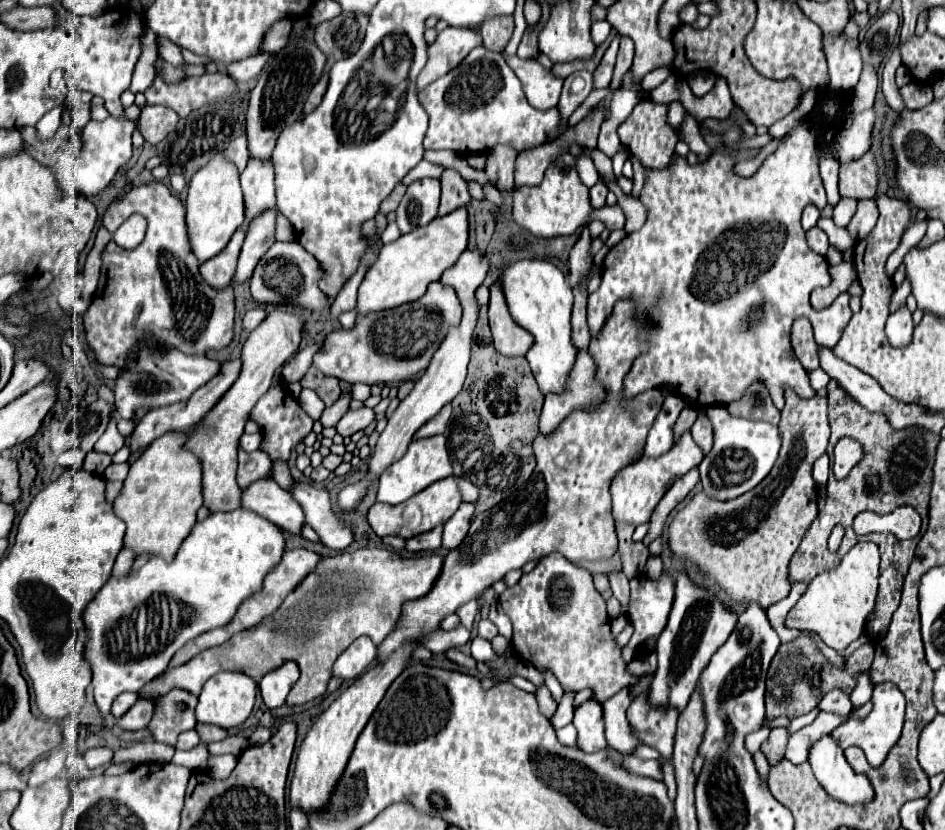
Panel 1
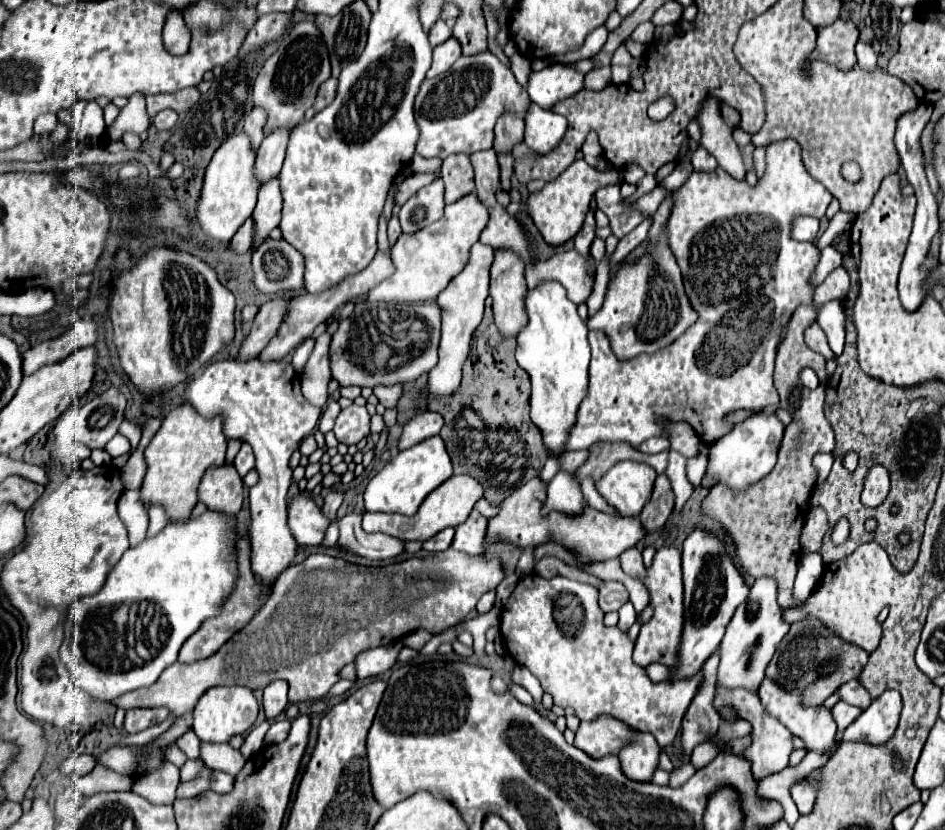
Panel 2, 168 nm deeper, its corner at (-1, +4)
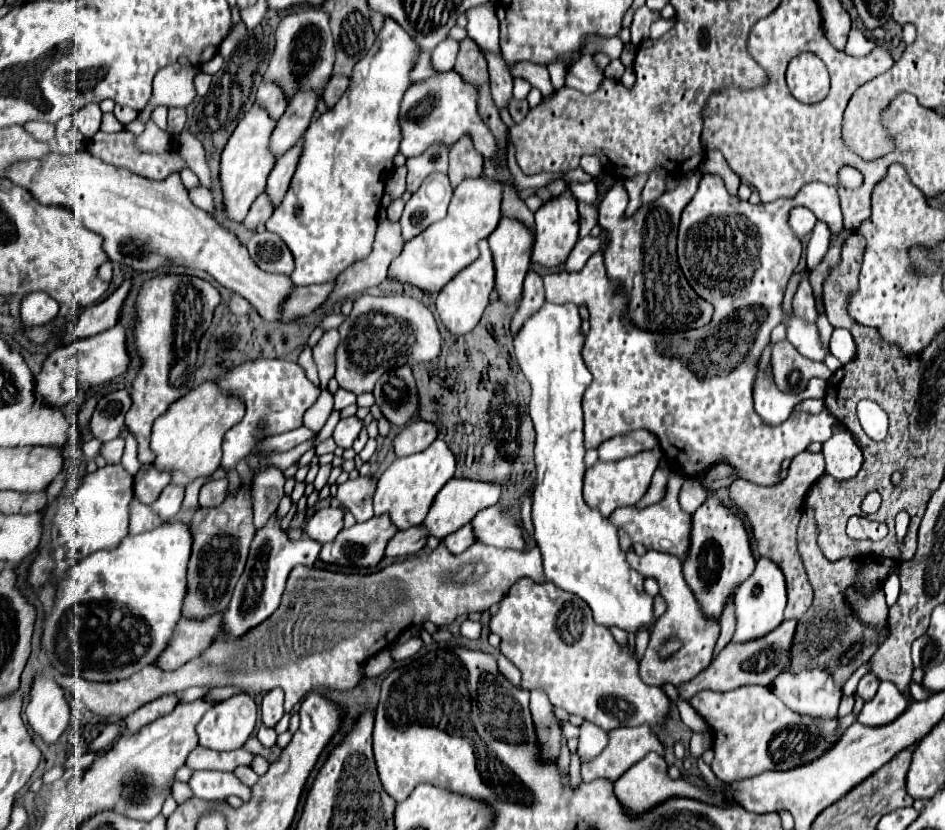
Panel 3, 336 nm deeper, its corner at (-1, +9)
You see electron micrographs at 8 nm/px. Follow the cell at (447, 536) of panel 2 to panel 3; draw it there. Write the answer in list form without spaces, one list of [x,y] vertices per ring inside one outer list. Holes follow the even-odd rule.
[[[467,524],[467,526],[463,526],[461,530],[449,534],[449,536],[445,538],[445,544],[447,544],[449,552],[453,552],[453,554],[461,554],[461,552],[465,552],[469,546],[473,546],[473,544],[475,544],[475,534],[473,534],[471,524]]]

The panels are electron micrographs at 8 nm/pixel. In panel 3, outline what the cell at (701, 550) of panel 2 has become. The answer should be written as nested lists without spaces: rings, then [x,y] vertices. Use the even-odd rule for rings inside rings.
[[[709,496],[693,514],[691,548],[683,562],[685,580],[705,614],[711,618],[719,618],[725,608],[725,598],[729,598],[733,590],[737,590],[739,584],[749,578],[753,568],[755,556],[751,552],[749,534],[743,520],[715,496]]]

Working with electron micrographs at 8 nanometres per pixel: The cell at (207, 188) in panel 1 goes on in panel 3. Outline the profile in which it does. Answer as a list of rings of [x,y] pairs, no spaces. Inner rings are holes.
[[[253,104],[245,118],[237,124],[231,134],[223,154],[221,154],[221,184],[225,196],[225,212],[231,220],[243,222],[255,198],[265,190],[267,176],[275,166],[275,154],[269,148],[271,132],[275,130],[275,120],[269,118],[267,110],[259,104]]]

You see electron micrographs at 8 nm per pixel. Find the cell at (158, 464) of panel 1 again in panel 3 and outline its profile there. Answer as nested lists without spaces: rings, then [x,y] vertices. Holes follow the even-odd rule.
[[[205,380],[203,384],[189,390],[187,396],[177,400],[163,418],[153,424],[151,450],[157,454],[155,468],[169,470],[173,484],[187,486],[199,476],[209,476],[219,468],[221,462],[221,442],[229,428],[233,428],[245,416],[245,402],[241,398],[229,398],[217,390],[215,380]]]

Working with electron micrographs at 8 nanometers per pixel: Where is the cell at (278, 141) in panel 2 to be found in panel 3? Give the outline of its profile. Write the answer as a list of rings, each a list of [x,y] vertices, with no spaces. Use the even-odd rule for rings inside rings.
[[[313,90],[295,94],[291,98],[285,114],[277,120],[277,128],[271,136],[271,150],[275,152],[275,156],[285,154],[301,138],[301,134],[305,134],[317,108],[317,100],[319,94],[315,94]]]

